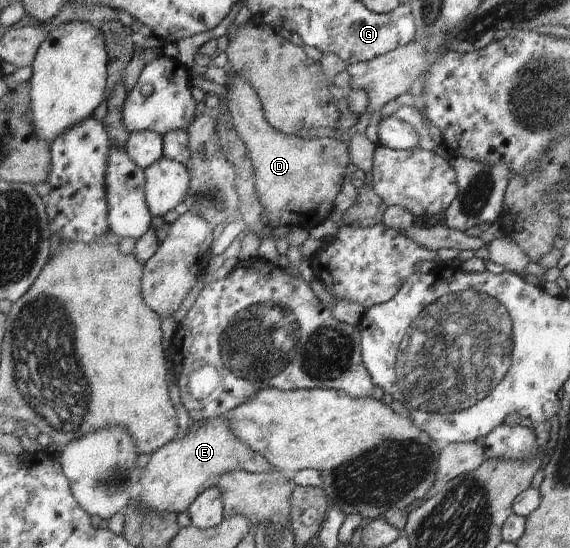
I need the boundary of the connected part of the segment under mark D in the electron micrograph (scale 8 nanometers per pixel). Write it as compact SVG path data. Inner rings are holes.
M238 74L229 80L226 97L234 128L251 158L255 187L263 210L266 208L269 222L278 220L293 228L310 229L329 218L334 200L351 170L349 146L342 140L330 137L306 139L285 135L272 128L265 119L256 91ZM322 153L330 153L328 160L322 158Z

